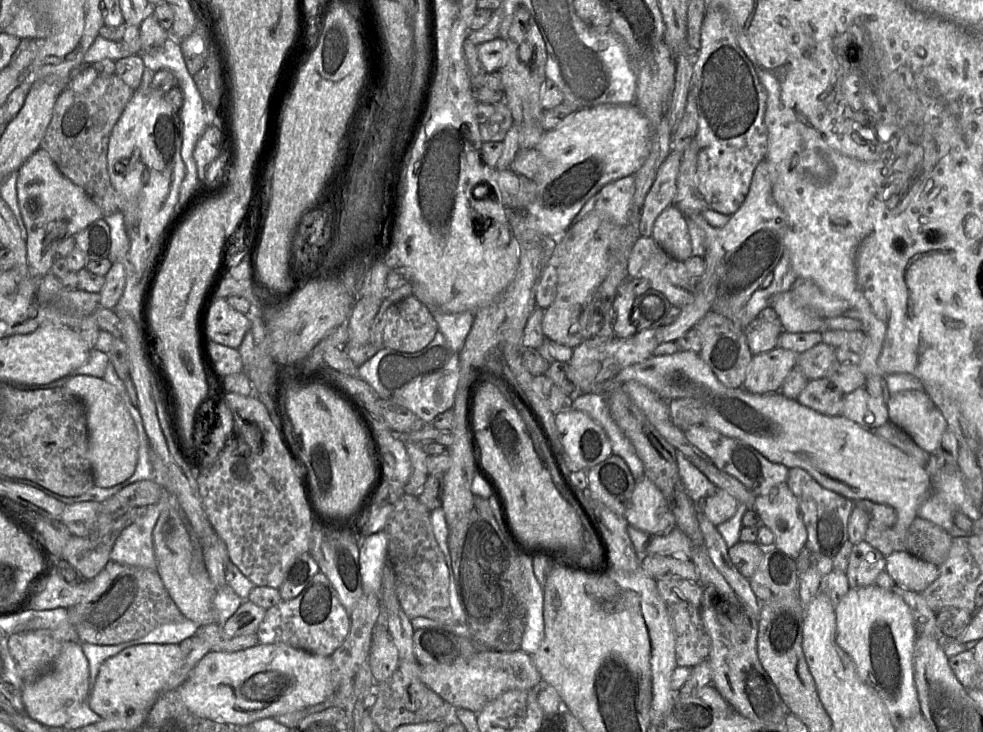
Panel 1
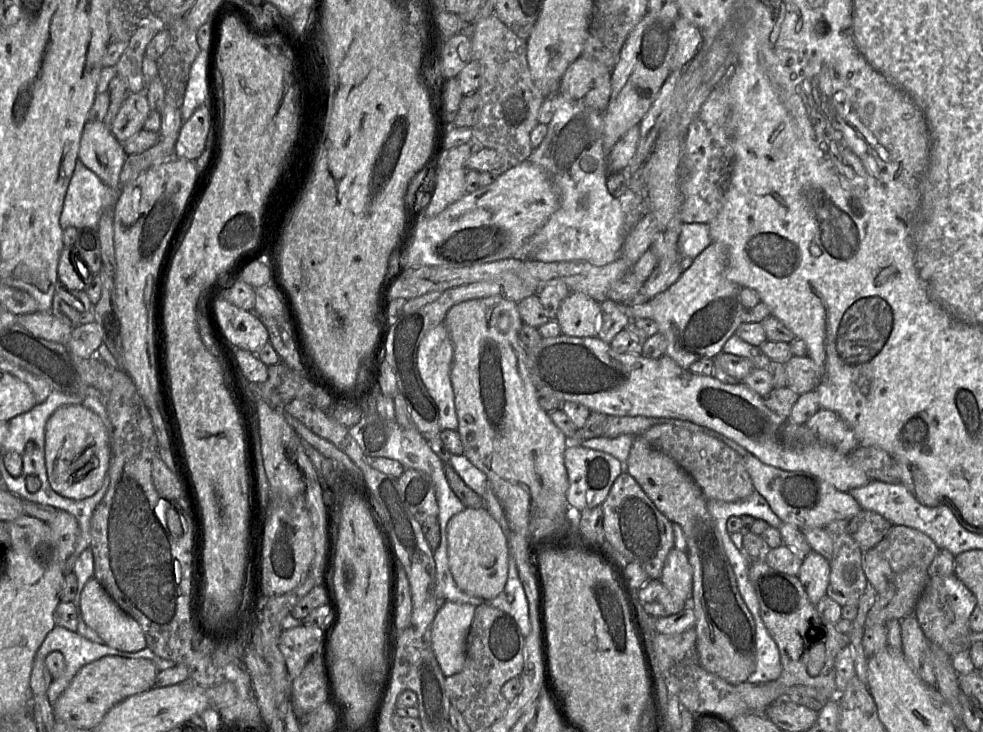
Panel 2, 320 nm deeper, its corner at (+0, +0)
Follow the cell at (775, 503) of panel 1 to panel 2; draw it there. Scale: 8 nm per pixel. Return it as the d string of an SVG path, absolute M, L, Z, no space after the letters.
M812 550L803 558L797 577L809 600L816 605L823 596L827 595L830 577L829 561L823 555Z

